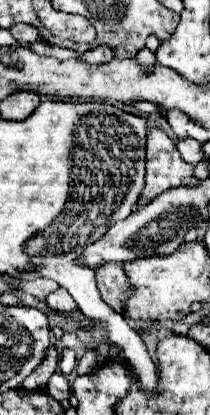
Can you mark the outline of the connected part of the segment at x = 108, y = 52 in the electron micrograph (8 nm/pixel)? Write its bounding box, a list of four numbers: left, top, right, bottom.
[82,46,114,64]

